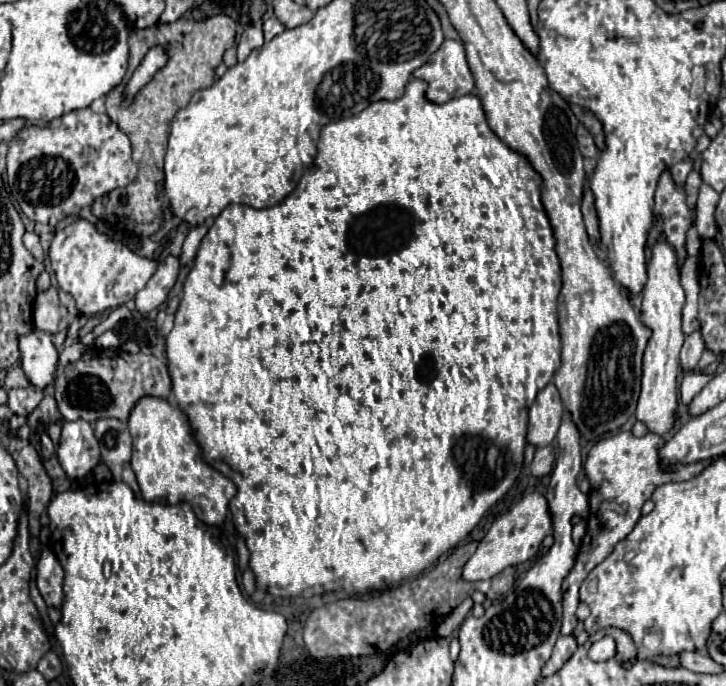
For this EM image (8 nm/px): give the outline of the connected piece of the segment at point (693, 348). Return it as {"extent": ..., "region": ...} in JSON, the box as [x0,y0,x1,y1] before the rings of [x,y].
{"extent":[681,331,705,373],"region":[[[695,331],[691,335],[685,337],[685,343],[683,343],[683,349],[681,349],[681,369],[685,373],[693,371],[695,365],[699,363],[701,355],[705,351],[705,345],[703,345],[703,339],[701,339],[701,333]]]}

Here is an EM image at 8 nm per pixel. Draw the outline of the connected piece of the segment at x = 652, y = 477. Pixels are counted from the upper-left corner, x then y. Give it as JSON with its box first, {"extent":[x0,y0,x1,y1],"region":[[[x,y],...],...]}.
{"extent":[561,431,705,635],"region":[[[623,431],[615,437],[599,441],[587,455],[585,461],[585,473],[591,483],[589,491],[589,517],[587,517],[587,533],[581,541],[581,549],[577,555],[577,561],[569,575],[563,581],[563,625],[561,635],[571,635],[577,625],[577,605],[579,605],[579,587],[589,575],[589,571],[599,565],[619,541],[623,541],[633,527],[637,525],[641,517],[641,507],[647,499],[651,499],[651,493],[655,487],[669,483],[669,481],[687,481],[695,477],[705,465],[677,465],[671,471],[663,471],[659,465],[659,449],[663,445],[663,439],[655,433],[647,433],[645,437],[637,439],[633,433]]]}

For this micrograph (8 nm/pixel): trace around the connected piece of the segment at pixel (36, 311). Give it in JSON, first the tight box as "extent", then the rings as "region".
{"extent":[33,287,73,335],"region":[[[55,287],[37,295],[33,305],[33,325],[37,331],[55,335],[59,331],[65,331],[72,321],[73,317],[67,307],[61,305]]]}

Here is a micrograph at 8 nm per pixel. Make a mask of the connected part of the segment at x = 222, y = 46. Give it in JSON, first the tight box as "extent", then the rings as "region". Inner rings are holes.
{"extent":[93,15,237,235],"region":[[[213,15],[203,21],[177,21],[175,25],[158,23],[151,29],[133,29],[129,35],[129,58],[127,75],[123,81],[107,93],[105,107],[107,115],[125,131],[133,145],[133,161],[139,167],[139,173],[133,183],[127,187],[115,189],[101,199],[101,205],[93,205],[93,213],[99,219],[121,223],[125,229],[137,235],[153,235],[161,221],[161,199],[163,199],[163,157],[167,151],[169,125],[175,113],[185,107],[191,95],[199,89],[207,89],[215,83],[215,67],[221,63],[225,49],[235,43],[235,27],[237,23],[227,15]],[[151,47],[163,47],[167,53],[167,65],[159,69],[153,79],[135,95],[131,105],[123,105],[125,83],[139,67],[141,59],[147,55]]]}

